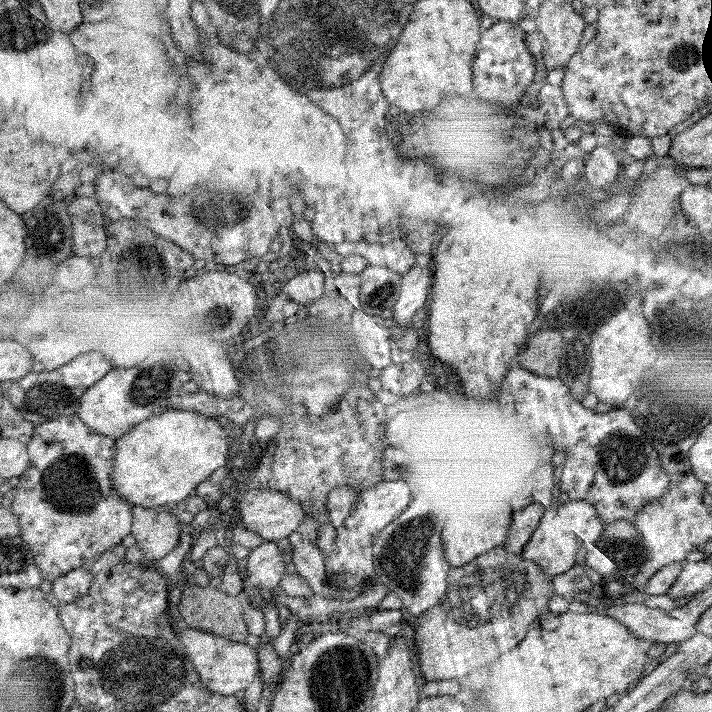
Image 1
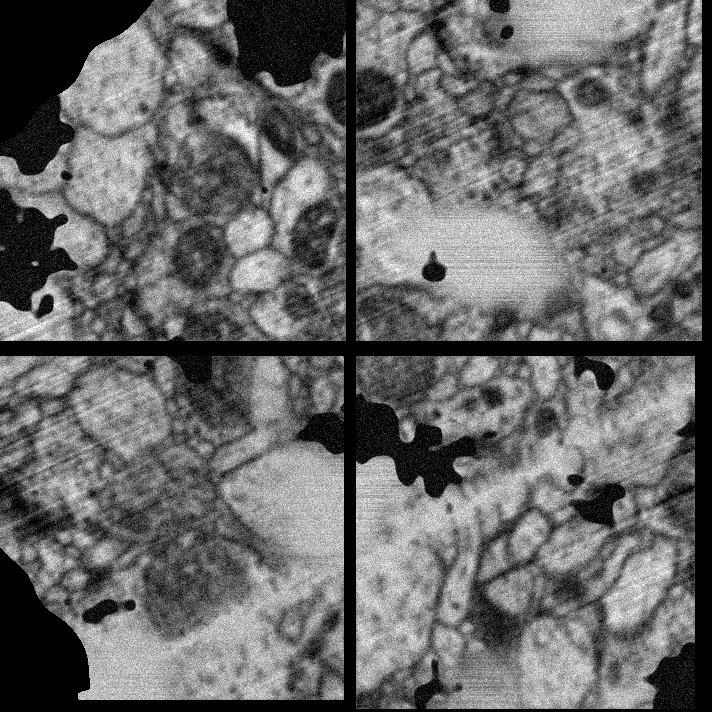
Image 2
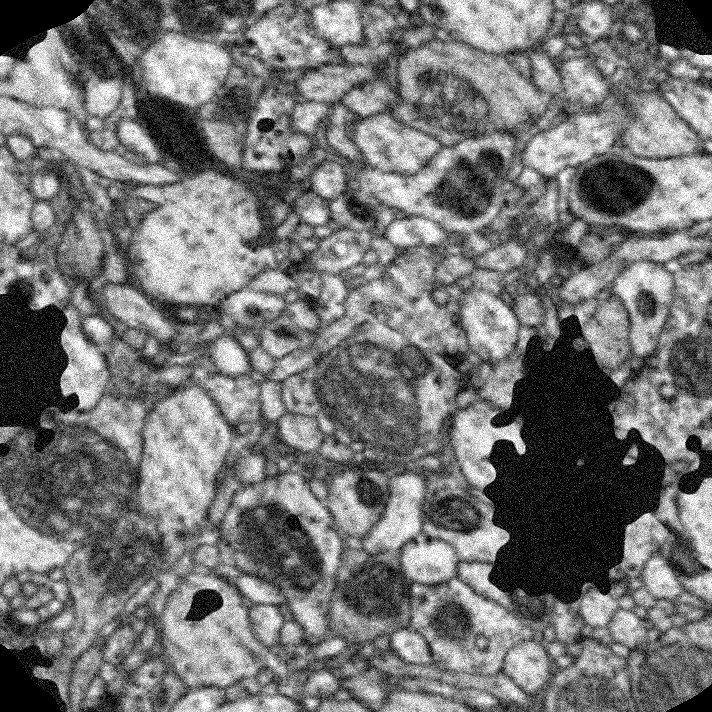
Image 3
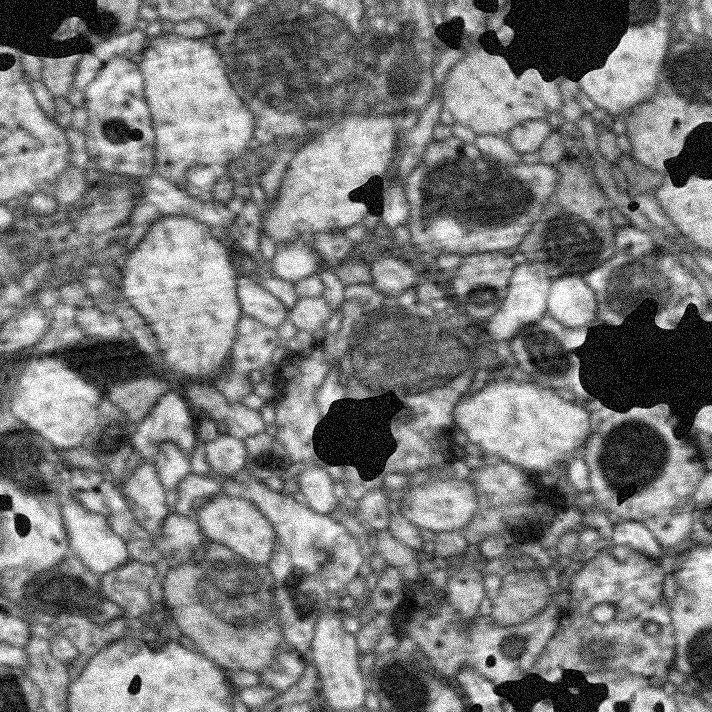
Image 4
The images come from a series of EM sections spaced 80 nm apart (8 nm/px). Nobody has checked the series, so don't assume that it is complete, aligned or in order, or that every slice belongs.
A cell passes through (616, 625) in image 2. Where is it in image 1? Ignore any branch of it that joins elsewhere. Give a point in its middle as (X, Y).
(581, 525)

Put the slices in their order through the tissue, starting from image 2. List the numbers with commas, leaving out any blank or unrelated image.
2, 4, 3, 1

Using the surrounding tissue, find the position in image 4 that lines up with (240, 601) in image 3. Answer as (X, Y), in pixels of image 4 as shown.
(499, 131)

